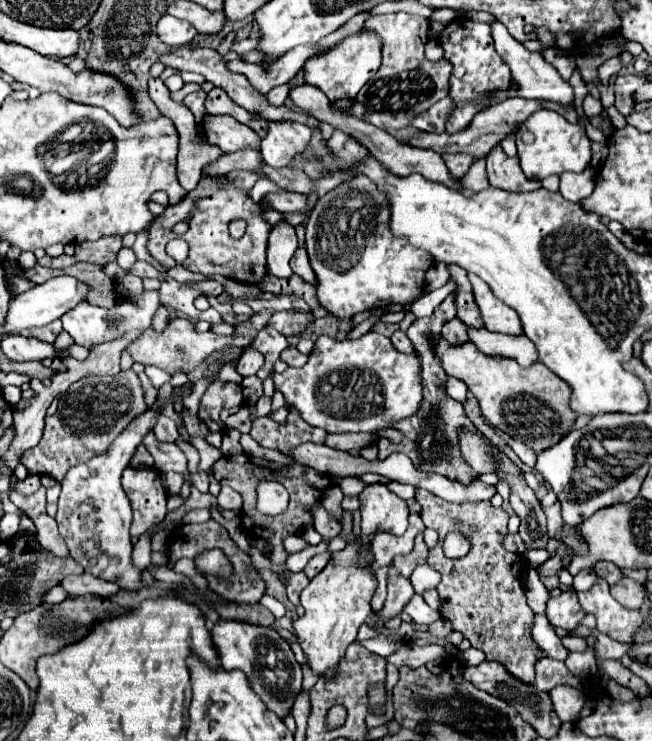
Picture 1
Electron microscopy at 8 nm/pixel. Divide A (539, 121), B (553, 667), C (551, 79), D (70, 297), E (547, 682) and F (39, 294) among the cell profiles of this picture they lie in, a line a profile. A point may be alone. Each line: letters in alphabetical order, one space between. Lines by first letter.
A
B E
C
D F

